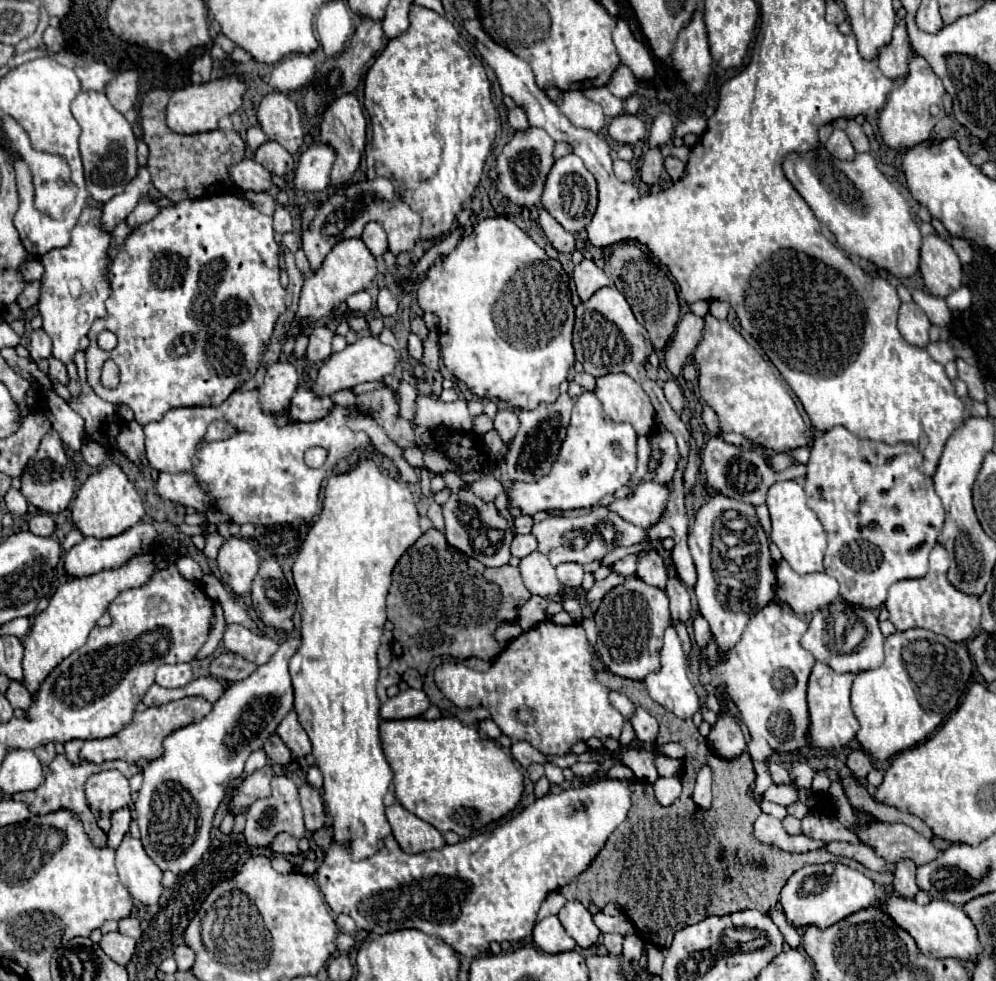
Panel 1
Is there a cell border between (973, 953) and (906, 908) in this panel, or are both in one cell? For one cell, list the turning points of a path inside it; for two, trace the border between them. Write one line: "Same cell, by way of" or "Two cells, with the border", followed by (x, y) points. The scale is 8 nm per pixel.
Same cell, by way of (969, 943), (920, 915)

